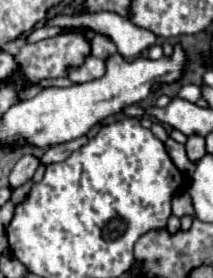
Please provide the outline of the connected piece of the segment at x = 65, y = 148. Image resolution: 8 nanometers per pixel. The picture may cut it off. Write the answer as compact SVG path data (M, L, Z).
M78 137L78 139L72 139L68 143L60 143L60 145L54 145L46 151L46 155L42 157L42 163L44 165L50 165L50 163L60 163L64 161L72 151L76 151L78 147L84 145L84 137Z

